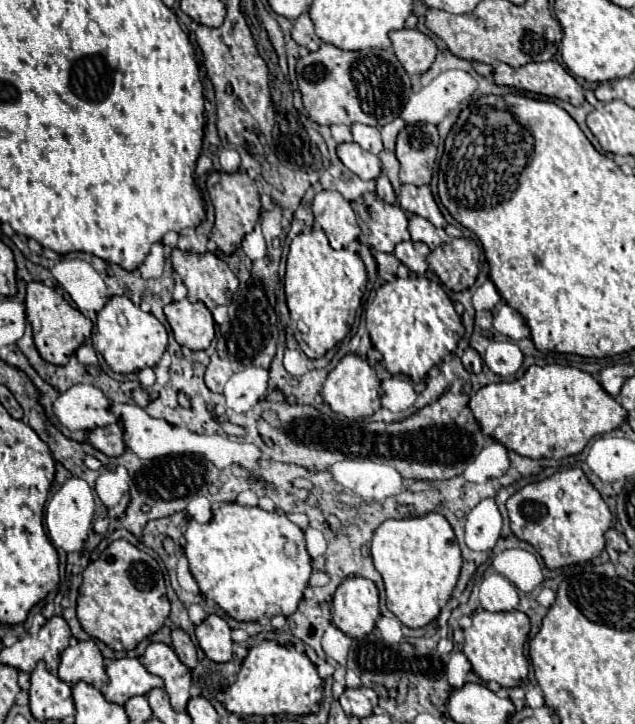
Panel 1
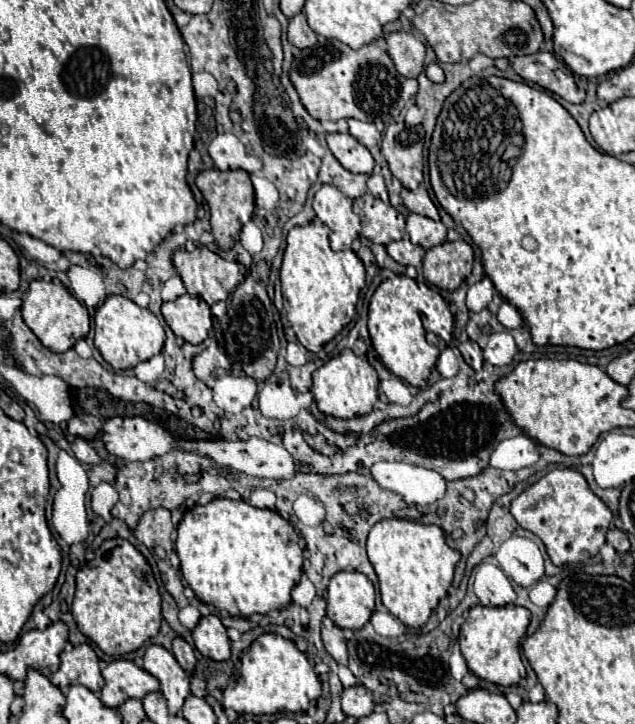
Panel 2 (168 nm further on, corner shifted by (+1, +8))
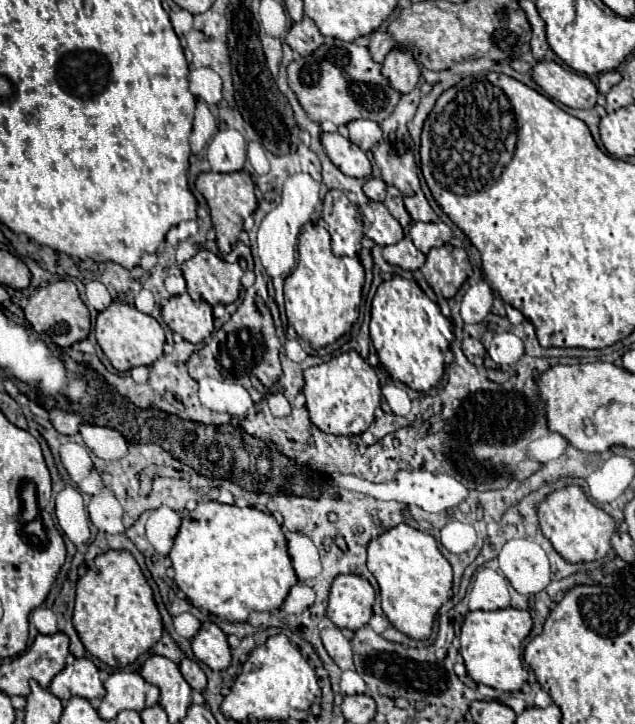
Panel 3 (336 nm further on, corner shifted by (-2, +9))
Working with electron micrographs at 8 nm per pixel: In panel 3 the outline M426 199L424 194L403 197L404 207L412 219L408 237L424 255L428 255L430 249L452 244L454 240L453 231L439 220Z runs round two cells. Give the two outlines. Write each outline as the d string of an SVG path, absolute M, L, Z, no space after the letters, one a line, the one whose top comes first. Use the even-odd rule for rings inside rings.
M414 194L403 197L404 207L410 214L413 222L436 222L439 221L438 215L432 210L424 194Z
M442 221L436 222L413 222L409 228L410 239L414 246L428 255L428 251L434 247L452 244L453 231Z

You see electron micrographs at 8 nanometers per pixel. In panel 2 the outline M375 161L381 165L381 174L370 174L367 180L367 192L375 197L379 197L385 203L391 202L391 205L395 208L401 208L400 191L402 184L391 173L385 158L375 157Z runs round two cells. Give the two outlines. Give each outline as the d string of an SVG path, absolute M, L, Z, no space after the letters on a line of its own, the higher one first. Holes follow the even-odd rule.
M375 157L375 161L381 165L381 174L382 177L385 180L385 185L387 187L387 192L389 195L389 199L391 202L391 205L395 208L401 208L402 207L402 200L400 197L400 191L402 188L402 184L396 177L393 176L393 173L391 173L389 164L386 163L386 159L383 157Z
M370 174L367 180L367 192L375 197L379 197L385 203L390 202L385 180L382 174Z

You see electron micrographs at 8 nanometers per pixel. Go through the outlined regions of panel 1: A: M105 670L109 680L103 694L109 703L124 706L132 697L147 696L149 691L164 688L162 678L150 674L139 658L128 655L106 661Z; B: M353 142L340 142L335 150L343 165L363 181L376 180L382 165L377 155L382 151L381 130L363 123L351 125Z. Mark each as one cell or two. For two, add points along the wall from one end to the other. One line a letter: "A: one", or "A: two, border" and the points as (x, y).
A: one
B: two, border (353, 142), (365, 150), (376, 155)

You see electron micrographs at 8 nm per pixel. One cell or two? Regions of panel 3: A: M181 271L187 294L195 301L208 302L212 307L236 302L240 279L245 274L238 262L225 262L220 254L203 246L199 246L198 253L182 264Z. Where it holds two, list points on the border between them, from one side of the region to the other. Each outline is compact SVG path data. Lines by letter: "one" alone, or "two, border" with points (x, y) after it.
A: one

